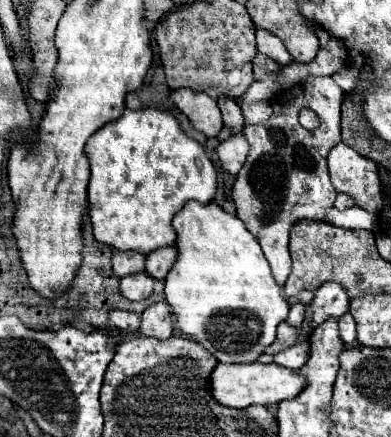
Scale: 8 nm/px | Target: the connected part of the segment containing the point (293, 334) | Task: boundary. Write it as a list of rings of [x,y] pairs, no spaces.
[[[282,323],[282,325],[278,325],[278,337],[276,337],[276,341],[270,345],[270,349],[266,353],[276,355],[276,353],[280,353],[280,351],[296,345],[296,341],[298,341],[298,329],[292,327],[292,325],[288,325],[288,323]]]

